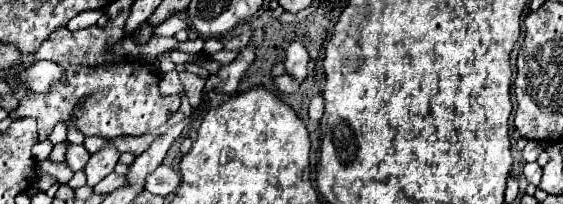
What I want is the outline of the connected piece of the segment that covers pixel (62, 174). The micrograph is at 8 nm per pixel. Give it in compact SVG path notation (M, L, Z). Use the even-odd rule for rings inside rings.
M43 160L37 164L37 172L47 172L51 176L55 176L61 184L69 182L73 178L73 170L69 170L67 164L49 164L49 160Z

